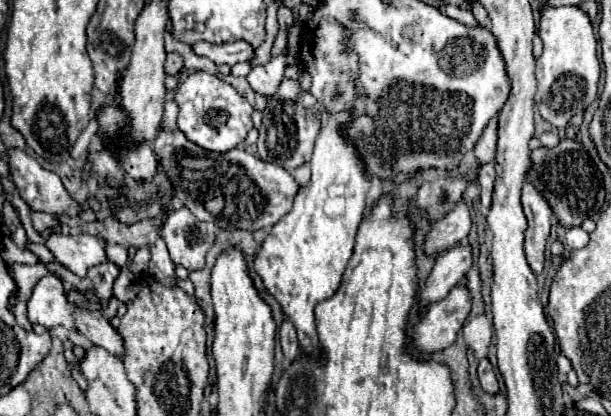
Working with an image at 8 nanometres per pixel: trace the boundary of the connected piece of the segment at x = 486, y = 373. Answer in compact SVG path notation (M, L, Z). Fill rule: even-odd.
M488 358L480 360L478 364L478 380L480 380L480 388L488 394L498 394L500 388L498 388L498 380L496 380L496 374L492 370L492 364L488 362Z

